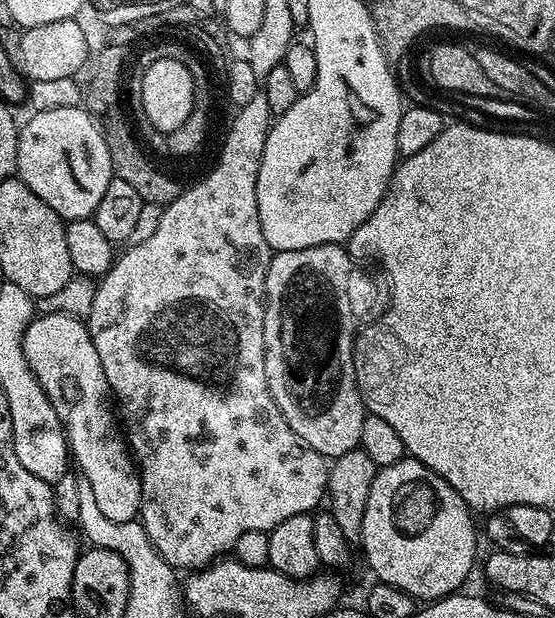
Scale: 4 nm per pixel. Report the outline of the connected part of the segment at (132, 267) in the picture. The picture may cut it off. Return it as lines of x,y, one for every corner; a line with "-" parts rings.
262,94
253,98
253,102
242,105
238,109
239,112
231,120
231,125
227,128
227,137
223,140
223,149
219,152
219,161
215,164
215,169
208,174
204,180
196,182
192,188
184,187
180,191
179,196
163,208
161,214
161,222
157,222
157,230
151,235
146,242
137,242
130,245
126,250
128,252
120,251
116,255
111,269
103,275
103,277
95,284
95,293
93,294
93,306
89,310
89,314
85,317
85,323
89,334
93,338
93,346
97,346
97,358
101,358
101,366
105,369
105,378
111,387
111,394
114,403
117,405
118,415
121,417
121,427
125,433
125,439
133,453
133,459
139,469
139,481
141,482
141,506
139,507
138,519
141,521
145,534
149,534
149,542
153,542
153,546
157,550
157,554
161,554
161,558
165,558
165,562
171,565
176,570
198,570
207,567
208,564
214,564
216,560
220,559
224,554
230,553
235,547
237,538
241,538
241,534
246,534
249,530
261,530
262,532
270,532
271,529
281,526
281,522
285,522
285,518
293,518
297,514
311,514
320,507
319,503
324,503
327,495
327,470
329,467
328,457
322,456
317,450
313,450
313,446
309,446
303,439
294,432
289,426
289,422
285,422
285,418
281,414
281,410
277,406
277,402
273,398
273,394
269,390
269,378
265,378
265,310
263,309
265,303
265,285
267,282
267,271
269,270
269,262
272,258
272,250
265,242
265,234
261,234
261,218
257,214
257,170
261,166
261,158
265,150
265,138
269,134
273,123
273,117
269,110
269,102
265,102

